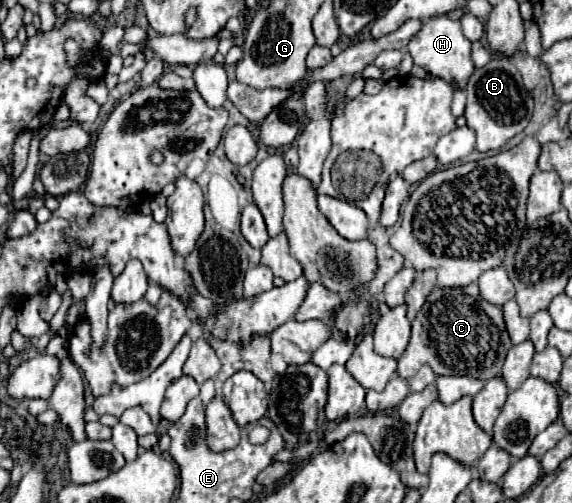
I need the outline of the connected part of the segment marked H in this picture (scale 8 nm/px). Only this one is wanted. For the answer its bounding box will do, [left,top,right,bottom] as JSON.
[408,17,476,89]

